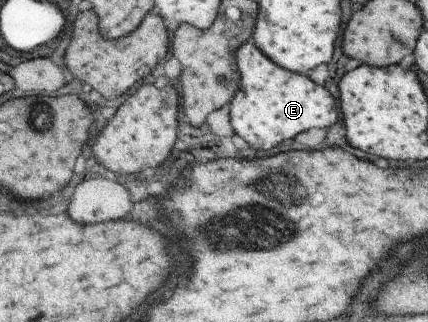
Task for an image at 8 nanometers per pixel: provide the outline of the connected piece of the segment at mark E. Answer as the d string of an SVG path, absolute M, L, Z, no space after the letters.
M254 41L244 44L239 49L237 62L241 73L241 88L230 103L231 124L234 132L248 143L251 143L252 148L272 149L284 139L292 139L300 131L306 131L310 127L328 127L328 125L332 125L340 119L334 97L326 91L326 88L316 85L304 74L292 73L276 65Z

